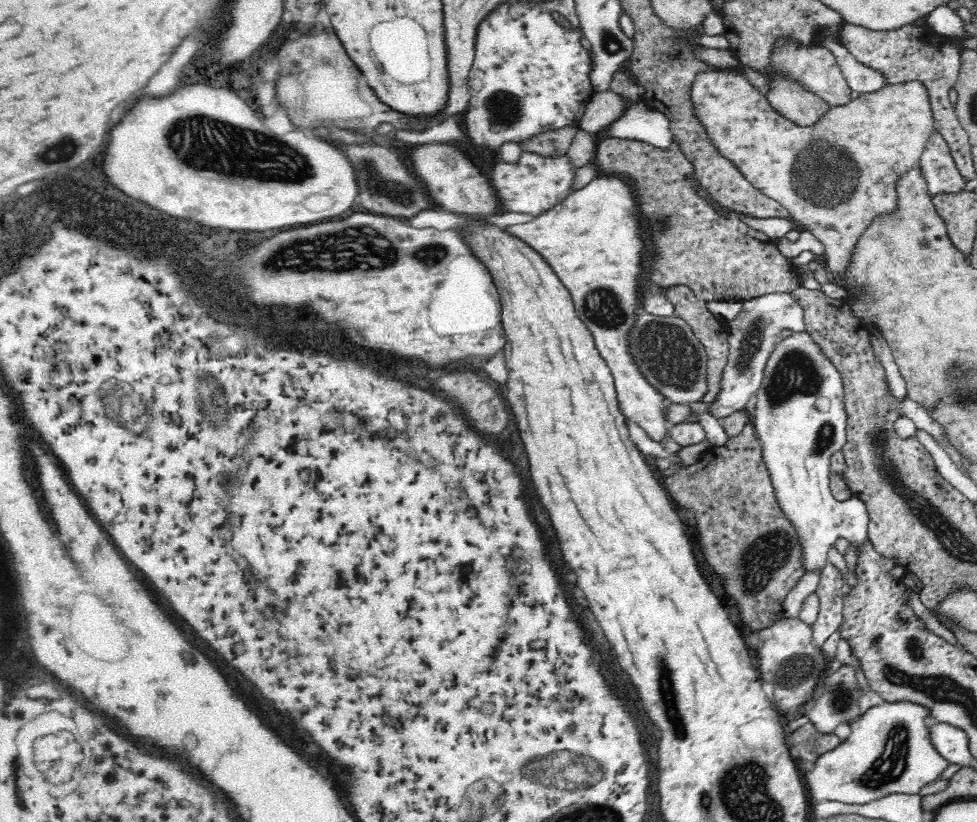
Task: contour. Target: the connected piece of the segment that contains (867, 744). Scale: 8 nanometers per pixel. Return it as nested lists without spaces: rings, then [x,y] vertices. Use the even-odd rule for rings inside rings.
[[[878,701],[877,705],[868,710],[868,714],[851,724],[851,734],[842,742],[840,748],[824,754],[816,766],[810,767],[806,773],[808,794],[812,796],[813,803],[840,803],[848,806],[866,806],[878,803],[892,794],[916,796],[928,788],[930,784],[938,782],[942,774],[952,768],[952,763],[942,756],[936,748],[932,737],[932,725],[935,720],[932,709],[910,701],[890,704]]]

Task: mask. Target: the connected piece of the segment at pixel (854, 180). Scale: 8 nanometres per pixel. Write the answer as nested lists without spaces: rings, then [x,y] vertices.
[[[721,69],[720,72],[712,72],[712,74],[700,74],[696,84],[694,84],[694,101],[696,101],[698,115],[702,117],[704,125],[708,127],[710,135],[716,139],[716,145],[722,149],[724,155],[730,157],[752,186],[761,190],[766,196],[775,200],[780,206],[785,208],[787,214],[795,220],[806,226],[807,232],[818,238],[824,245],[827,264],[830,272],[837,273],[843,269],[843,264],[847,261],[845,256],[850,252],[853,247],[853,242],[857,236],[864,230],[864,227],[872,220],[876,213],[883,213],[889,211],[893,207],[893,184],[896,177],[910,168],[912,164],[918,162],[921,154],[924,152],[927,140],[936,131],[936,121],[934,120],[932,101],[930,101],[930,89],[926,85],[924,79],[914,79],[904,81],[900,84],[889,84],[876,94],[862,94],[858,99],[850,101],[846,106],[834,107],[833,112],[828,114],[826,118],[822,118],[818,124],[808,128],[802,128],[795,122],[788,120],[784,115],[778,113],[768,101],[761,98],[757,92],[754,92],[749,84],[743,78],[737,75],[733,69]]]

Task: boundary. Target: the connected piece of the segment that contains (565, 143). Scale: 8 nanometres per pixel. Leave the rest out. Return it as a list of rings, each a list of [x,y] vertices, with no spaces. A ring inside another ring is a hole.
[[[566,126],[550,129],[531,137],[526,137],[520,142],[520,148],[528,148],[528,152],[560,153],[566,152],[577,134],[578,126]]]

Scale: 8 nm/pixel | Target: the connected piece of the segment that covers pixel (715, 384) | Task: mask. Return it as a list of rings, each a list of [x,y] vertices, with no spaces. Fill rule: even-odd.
[[[675,284],[672,286],[661,287],[662,297],[670,307],[672,307],[673,315],[688,323],[702,344],[706,346],[706,351],[710,356],[710,366],[708,366],[708,383],[710,383],[710,392],[708,397],[710,402],[714,402],[720,398],[722,392],[722,374],[724,368],[728,364],[730,357],[729,351],[729,325],[728,322],[717,318],[708,308],[708,303],[699,300],[698,296],[692,291],[689,286]]]

